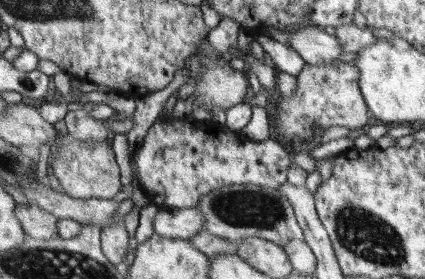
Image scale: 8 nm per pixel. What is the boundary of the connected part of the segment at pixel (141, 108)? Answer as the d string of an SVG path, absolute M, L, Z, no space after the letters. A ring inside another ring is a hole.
M176 70L168 86L164 86L162 90L152 92L150 96L144 96L144 98L134 100L136 110L134 110L134 114L132 114L132 116L134 116L134 118L132 118L132 130L128 130L128 132L126 132L126 138L128 138L128 154L130 154L130 168L132 168L132 196L130 196L130 200L134 202L134 208L132 208L126 216L122 216L124 230L128 232L128 250L126 250L126 254L128 254L128 256L132 256L132 252L138 248L138 242L136 242L136 238L134 238L136 228L138 228L138 212L140 212L140 208L144 208L144 206L148 206L148 204L150 204L150 200L146 198L144 188L142 188L142 184L140 184L140 180L138 180L138 174L136 174L136 164L134 164L134 156L136 156L136 150L138 150L138 146L142 144L144 136L148 134L148 128L150 128L150 126L158 120L158 116L160 116L160 112L162 112L164 104L168 102L168 98L170 98L172 94L176 94L176 92L180 90L180 86L182 86L182 84L186 84L186 82L188 82L188 74L190 74L190 70Z

